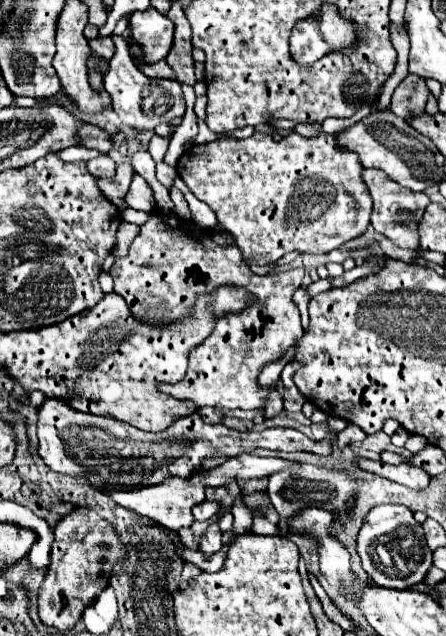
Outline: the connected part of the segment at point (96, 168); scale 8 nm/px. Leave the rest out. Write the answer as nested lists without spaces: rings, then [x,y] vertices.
[[[104,155],[88,161],[88,171],[98,179],[112,179],[116,175],[116,163],[108,155]]]

